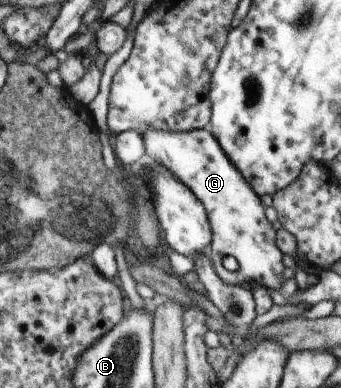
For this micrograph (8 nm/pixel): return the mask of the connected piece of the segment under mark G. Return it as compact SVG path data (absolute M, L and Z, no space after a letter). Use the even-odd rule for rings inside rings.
M147 130L141 136L147 156L168 170L175 180L180 180L204 206L212 228L208 255L217 277L225 284L258 283L279 292L284 283L284 267L281 264L282 254L275 246L275 231L264 216L264 207L261 206L257 194L229 162L209 130ZM226 256L232 256L237 261L235 271L228 272L223 268L221 260Z

